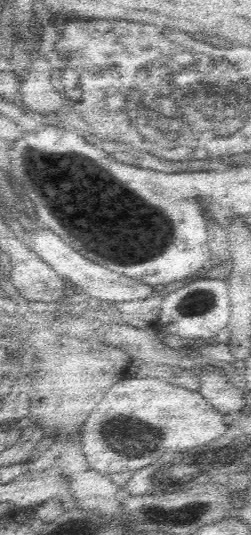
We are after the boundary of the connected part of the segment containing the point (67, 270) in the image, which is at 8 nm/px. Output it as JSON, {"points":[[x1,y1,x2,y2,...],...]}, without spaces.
{"points":[[40,226,40,229,33,232,25,232,30,248,36,252,50,267,56,269,56,273,63,277,66,281,78,285,84,293,88,296,96,297,96,299,102,301,111,302,126,302,136,301,136,299,142,299,142,297,148,297,152,295,152,287,144,285,144,283,136,283,136,280,130,279,126,276,117,274,116,272,106,269,106,267,84,259,78,251,74,251,68,243,64,243,56,233]]}

